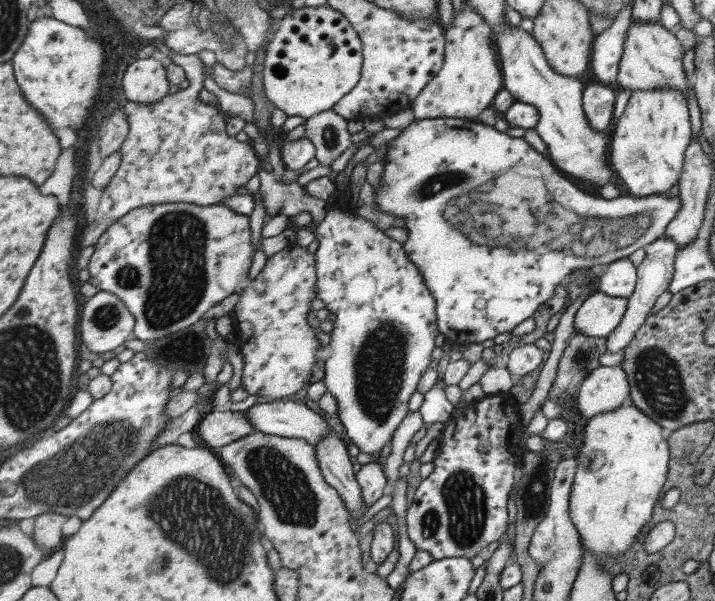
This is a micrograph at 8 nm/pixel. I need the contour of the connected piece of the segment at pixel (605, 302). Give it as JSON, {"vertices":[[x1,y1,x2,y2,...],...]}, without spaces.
{"vertices":[[600,290,590,294,575,314,576,332,607,338,618,326,627,309,627,298,616,298]]}

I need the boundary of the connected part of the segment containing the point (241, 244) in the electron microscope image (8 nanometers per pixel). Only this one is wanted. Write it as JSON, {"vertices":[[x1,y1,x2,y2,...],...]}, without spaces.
{"vertices":[[185,202,146,205,132,209,127,215,124,215,122,218,116,220,114,224,111,224,100,235,95,247,94,254,92,254,92,258,90,258,90,264,87,266,88,274,90,274,89,281,92,282,94,286,97,286,100,291,111,292,120,297,120,300,124,301,126,308,135,318,133,336,142,341,162,338,167,334,172,334,173,332,178,332,178,330,192,326,192,324,204,316,207,310,220,304,226,296,240,291,249,281,248,269,250,265,252,265,253,256,256,251,255,242,252,240,251,220,249,215,236,212,233,208,221,203,204,206]]}

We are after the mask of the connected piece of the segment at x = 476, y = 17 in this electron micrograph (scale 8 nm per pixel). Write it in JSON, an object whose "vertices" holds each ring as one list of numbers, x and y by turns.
{"vertices":[[467,2,464,6,461,10,454,10,452,27,450,29,444,27,446,44,442,68,408,106,414,111,416,120,438,118,475,120,486,108,492,107,493,100,503,88,503,76,501,66,498,64,493,30,489,24,485,23,484,17,480,16,473,6,469,6]]}

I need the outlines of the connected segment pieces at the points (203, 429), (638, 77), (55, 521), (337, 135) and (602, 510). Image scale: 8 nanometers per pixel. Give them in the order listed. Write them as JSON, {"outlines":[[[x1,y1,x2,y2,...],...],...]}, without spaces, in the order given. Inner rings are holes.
{"outlines":[[[228,408,216,409,202,415,197,424,198,436,213,450,248,436,254,431,257,430,242,411,233,412]],[[631,20,626,31,624,52,618,67,616,85,628,90,663,89,672,87,683,92,688,99,688,81,682,67,682,45,660,21,655,23,635,23]],[[44,513,34,518,34,537,36,544,48,551,54,552,54,548,58,550,64,535,62,535,62,524,66,522,67,516,56,513]],[[333,109,306,119,304,127,305,138,314,144,316,150,314,163,320,166,331,166,353,144,347,121]],[[631,403,588,419,571,486,569,515,578,531,581,544,597,556,600,564,608,557,619,557,625,553,643,536,642,530,649,528,646,525,652,518,656,504,663,497,669,460,672,458,667,439,666,430]]]}

